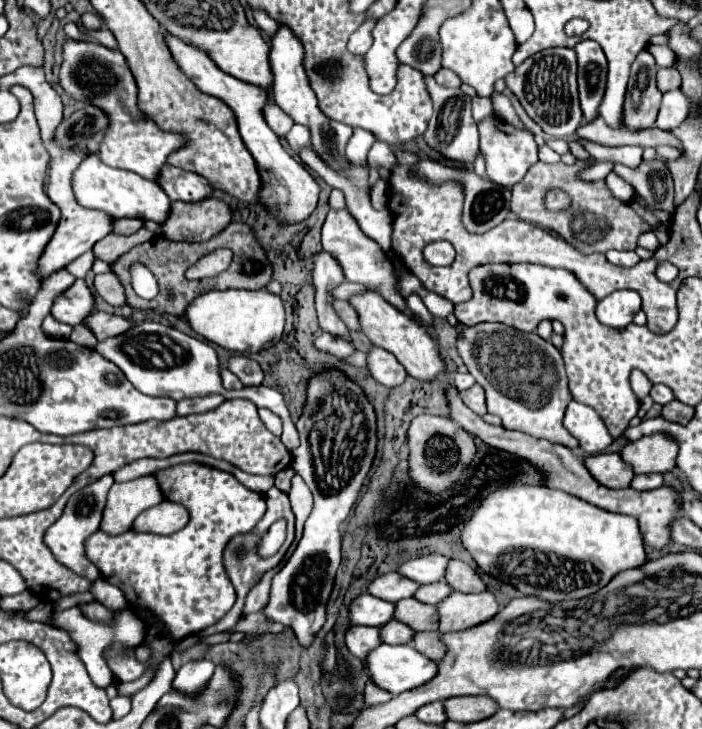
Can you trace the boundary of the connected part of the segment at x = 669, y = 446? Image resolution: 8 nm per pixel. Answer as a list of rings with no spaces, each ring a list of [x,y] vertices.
[[[654,434],[644,436],[636,442],[628,442],[620,456],[626,464],[634,468],[636,474],[648,474],[648,472],[668,472],[676,466],[676,454],[678,446],[670,436]]]

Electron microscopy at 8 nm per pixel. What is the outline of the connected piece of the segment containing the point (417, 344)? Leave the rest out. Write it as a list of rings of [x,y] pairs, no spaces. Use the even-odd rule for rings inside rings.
[[[362,292],[362,294],[354,294],[348,300],[352,304],[352,308],[358,312],[360,318],[360,332],[374,344],[380,346],[388,352],[392,352],[398,362],[406,368],[406,372],[418,380],[432,380],[436,374],[444,372],[444,358],[440,354],[440,346],[438,342],[432,338],[432,334],[428,332],[426,326],[422,326],[420,322],[412,320],[410,316],[398,312],[396,308],[392,308],[386,300],[382,300],[380,294],[376,292]]]

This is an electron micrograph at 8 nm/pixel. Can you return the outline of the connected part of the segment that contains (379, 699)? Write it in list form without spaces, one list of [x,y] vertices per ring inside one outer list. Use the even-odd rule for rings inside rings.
[[[368,682],[366,684],[364,700],[366,700],[366,706],[376,706],[376,704],[390,702],[392,700],[392,694],[390,692],[384,692],[384,690],[378,690],[378,686],[374,686],[372,682]]]

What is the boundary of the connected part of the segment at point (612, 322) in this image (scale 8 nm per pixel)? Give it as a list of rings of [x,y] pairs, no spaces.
[[[618,290],[596,304],[596,316],[604,326],[624,328],[640,310],[640,296],[634,290]]]

